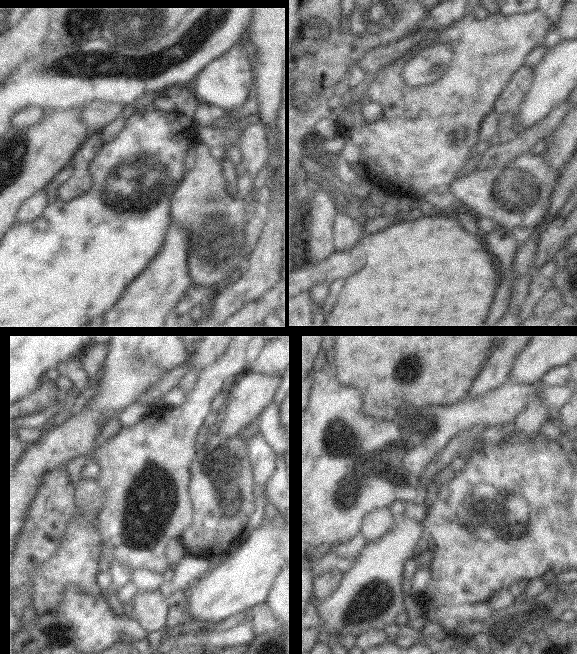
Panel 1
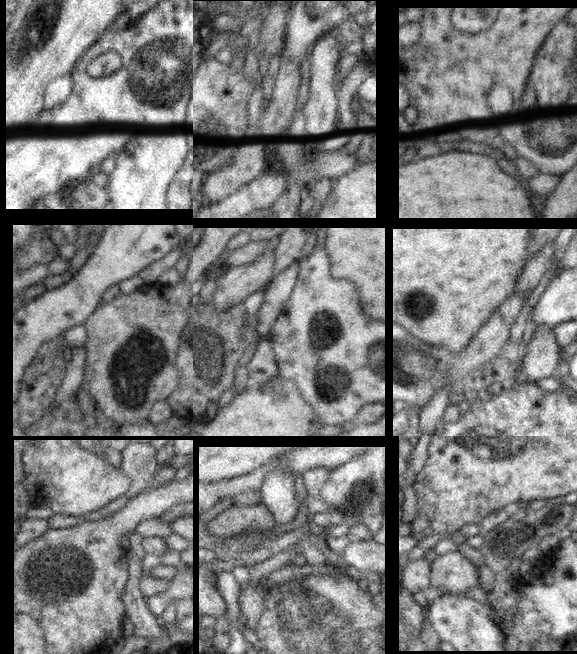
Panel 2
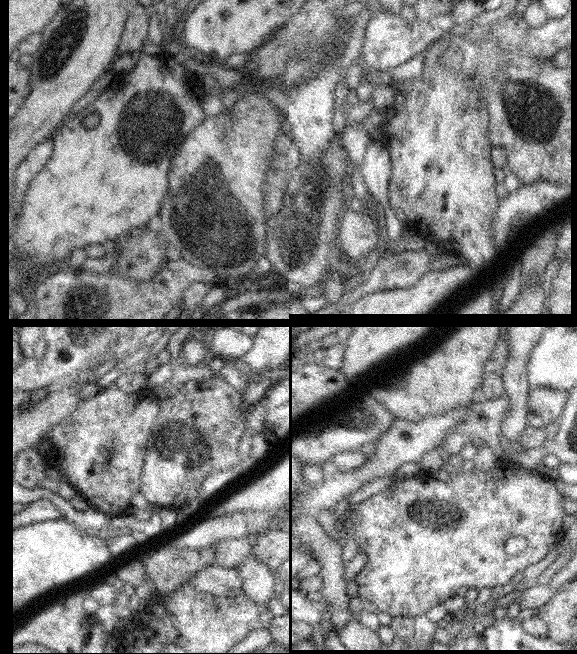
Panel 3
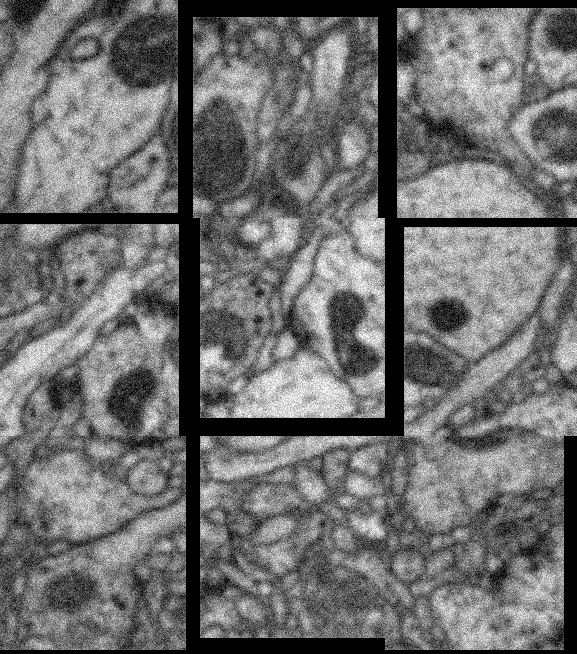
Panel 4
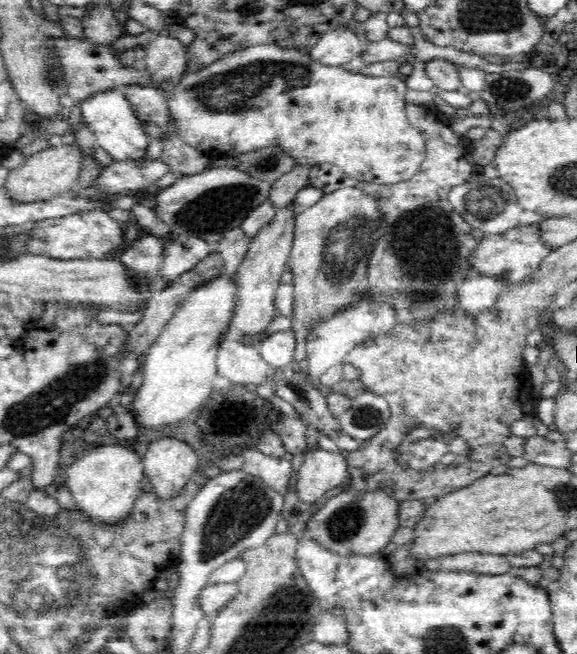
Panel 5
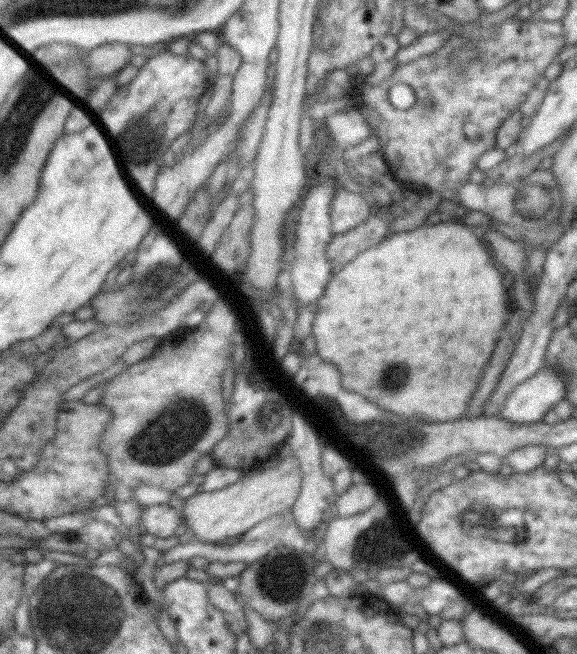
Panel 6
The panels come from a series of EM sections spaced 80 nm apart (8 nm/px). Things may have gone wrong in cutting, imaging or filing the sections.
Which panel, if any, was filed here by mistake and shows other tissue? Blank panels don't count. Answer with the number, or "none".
5

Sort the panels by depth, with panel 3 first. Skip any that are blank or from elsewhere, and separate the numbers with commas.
3, 4, 2, 1, 6

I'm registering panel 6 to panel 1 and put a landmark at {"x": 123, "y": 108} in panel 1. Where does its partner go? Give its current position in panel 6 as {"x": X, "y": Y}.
{"x": 142, "y": 50}

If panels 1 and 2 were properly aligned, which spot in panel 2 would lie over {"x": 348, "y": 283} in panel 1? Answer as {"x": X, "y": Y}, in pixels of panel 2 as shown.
{"x": 338, "y": 183}

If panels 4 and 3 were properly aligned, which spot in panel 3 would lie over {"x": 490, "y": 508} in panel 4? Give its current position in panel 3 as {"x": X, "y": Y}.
{"x": 446, "y": 598}

